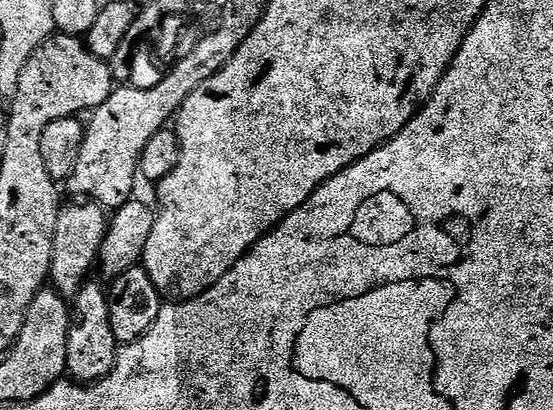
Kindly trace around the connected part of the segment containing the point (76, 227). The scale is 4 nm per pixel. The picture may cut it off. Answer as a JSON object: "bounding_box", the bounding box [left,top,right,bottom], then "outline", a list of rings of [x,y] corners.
{"bounding_box":[50,201,110,301],"outline":[[[72,201],[72,204],[61,206],[58,225],[54,229],[54,249],[50,265],[50,287],[53,287],[65,301],[76,298],[84,284],[89,282],[88,275],[97,266],[102,249],[102,241],[106,237],[106,229],[110,215],[105,208],[91,201]]]}

